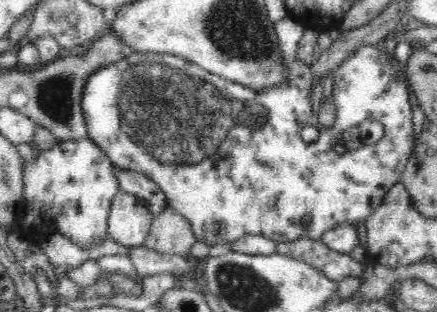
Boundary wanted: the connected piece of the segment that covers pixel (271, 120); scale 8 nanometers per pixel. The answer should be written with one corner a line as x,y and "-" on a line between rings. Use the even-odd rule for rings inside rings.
287,16
284,20
274,24
278,40
278,48
281,52
281,59
285,61
285,65
289,67
289,74
285,78
283,84
267,88
263,92
255,92
249,90
240,84
223,80
220,76
211,74
203,70
200,66
189,62
185,58
165,53
140,53
130,52
119,61
113,64
107,64
93,71
88,77
82,92
82,111
86,122
88,137
106,154
108,160
112,162
115,170
124,168
124,170
132,170
137,174
142,174
159,185
159,188
165,193
168,206
175,213
182,215
183,218
189,220
193,235
197,241
203,242
210,247
220,245
222,243
233,243
239,241
240,238
248,235
261,234
265,238
271,238
275,243
293,243
298,239
310,239
311,241
320,241
321,236
329,230
336,228
342,223
357,224
359,221
367,219
376,207
381,204
383,197
387,194
391,187
400,182
402,172
412,154
414,146
414,128
413,128
413,111
408,103
409,94
407,93
407,79
403,77
403,63
399,62
393,54
384,49
382,44
364,45
356,49
346,58
335,72
335,82
333,84
334,97
336,104
336,121
331,127
319,126
311,110
310,104
310,87
311,76
309,66
296,60
296,54
299,41
301,40
304,26
293,20
291,16
-
365,120
377,120
383,125
384,134
379,142
373,145
359,145
355,150
346,151
343,154
337,154
331,145
331,140
335,136
339,136
343,131
363,124
-
315,124
319,131
317,140
313,142
305,142
301,137
301,129
304,125
-
304,215
311,217
311,224
304,229
302,219

